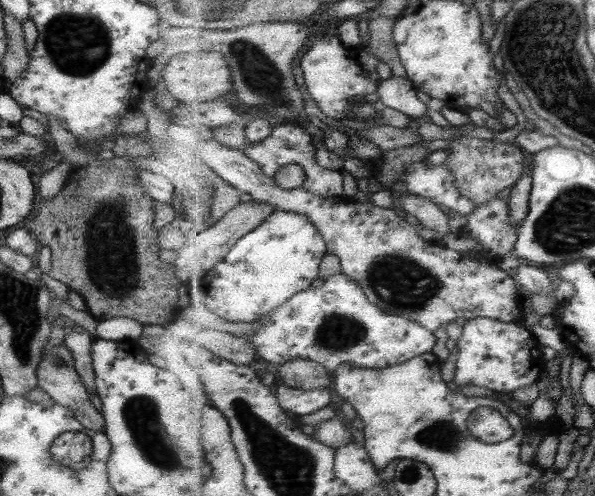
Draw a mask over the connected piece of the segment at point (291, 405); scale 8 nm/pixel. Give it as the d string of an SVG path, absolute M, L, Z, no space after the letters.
M283 383L277 387L275 393L281 402L282 409L300 416L320 411L332 403L329 387L298 389Z

